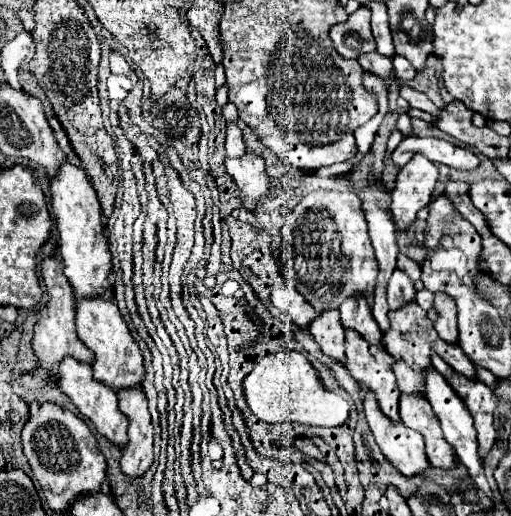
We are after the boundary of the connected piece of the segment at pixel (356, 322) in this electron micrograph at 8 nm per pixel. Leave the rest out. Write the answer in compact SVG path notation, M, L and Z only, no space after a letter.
M363 297L345 299L341 305L341 323L345 329L357 331L367 343L381 343L381 329L377 327L371 309Z

